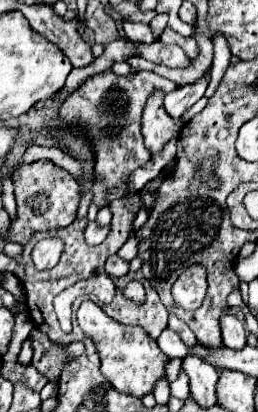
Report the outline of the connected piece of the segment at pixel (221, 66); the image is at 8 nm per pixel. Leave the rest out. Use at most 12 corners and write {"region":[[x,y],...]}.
{"region":[[213,35],[211,81],[205,97],[215,93],[231,59],[227,39]]}

